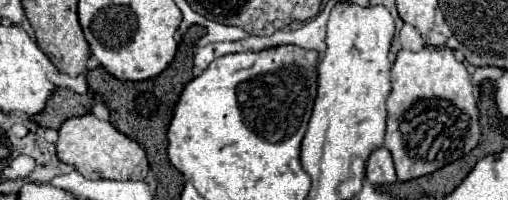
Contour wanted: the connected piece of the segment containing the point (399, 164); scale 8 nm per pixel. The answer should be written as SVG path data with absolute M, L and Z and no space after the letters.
M425 46L419 52L401 50L391 70L393 90L387 98L387 134L385 148L391 152L397 180L413 180L425 174L431 174L465 154L469 154L479 142L479 112L473 96L473 84L469 80L467 68L455 60L453 50L449 48L431 48Z

